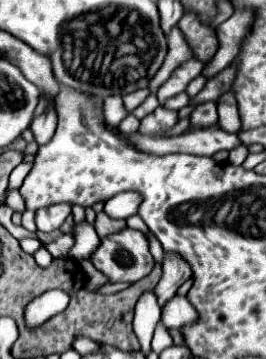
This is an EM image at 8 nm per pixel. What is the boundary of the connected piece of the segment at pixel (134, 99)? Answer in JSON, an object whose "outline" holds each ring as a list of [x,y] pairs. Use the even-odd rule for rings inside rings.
{"outline":[[[144,88],[144,90],[140,90],[140,92],[132,92],[132,94],[124,96],[124,106],[128,108],[128,112],[132,112],[132,110],[138,108],[148,96],[150,96],[150,90],[148,90],[148,88]]]}

